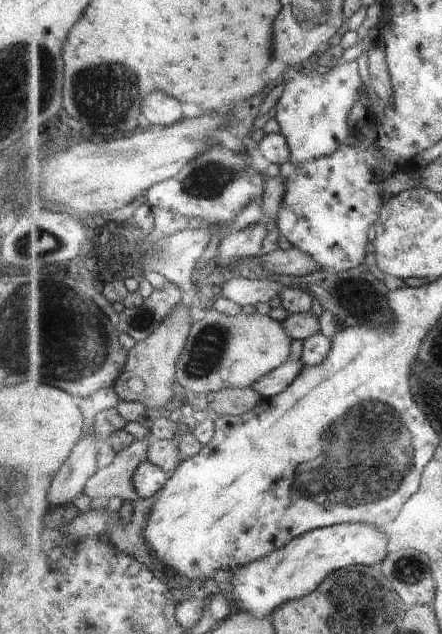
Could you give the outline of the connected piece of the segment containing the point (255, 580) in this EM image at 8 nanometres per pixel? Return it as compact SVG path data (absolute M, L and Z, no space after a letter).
M338 524L308 532L289 546L241 567L234 573L232 598L240 611L257 618L272 617L283 605L318 591L335 572L355 565L377 565L389 553L385 530L370 524Z

